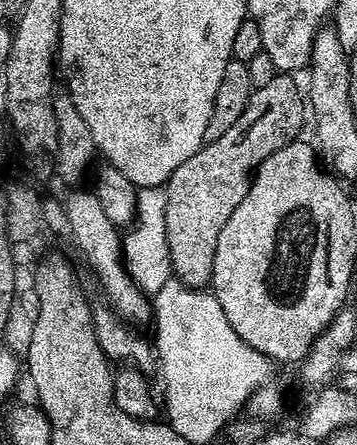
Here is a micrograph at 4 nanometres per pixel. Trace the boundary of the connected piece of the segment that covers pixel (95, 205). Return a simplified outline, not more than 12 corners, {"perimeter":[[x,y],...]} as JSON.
{"perimeter":[[94,191],[65,200],[74,245],[87,252],[110,307],[150,325],[153,304],[123,257],[123,236]]}

